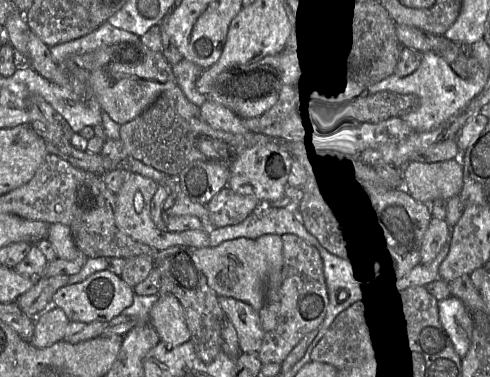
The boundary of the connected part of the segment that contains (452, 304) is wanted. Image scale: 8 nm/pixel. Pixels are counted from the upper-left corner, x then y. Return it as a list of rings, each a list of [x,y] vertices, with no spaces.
[[[453,296],[437,302],[439,321],[462,359],[470,347],[474,323],[462,301]]]

